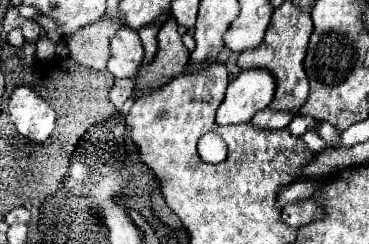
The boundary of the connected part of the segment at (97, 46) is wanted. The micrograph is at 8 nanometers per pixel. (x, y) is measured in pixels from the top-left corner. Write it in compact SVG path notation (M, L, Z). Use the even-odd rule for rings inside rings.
M102 17L100 21L82 27L78 33L66 39L70 57L74 57L74 61L78 61L80 65L102 69L106 65L110 37L120 27L122 27L120 19L108 19L108 17Z

